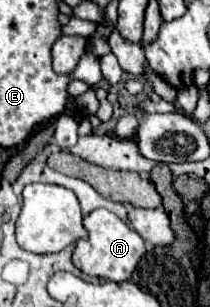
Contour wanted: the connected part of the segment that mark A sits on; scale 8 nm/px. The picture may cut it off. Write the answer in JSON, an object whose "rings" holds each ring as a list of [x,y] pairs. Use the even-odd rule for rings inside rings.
{"rings":[[[98,208],[98,210],[86,214],[84,228],[86,228],[88,236],[80,238],[76,242],[76,250],[72,254],[74,266],[90,276],[98,276],[104,280],[112,280],[112,282],[128,280],[132,276],[136,264],[140,262],[140,258],[146,252],[144,238],[106,208]]]}

